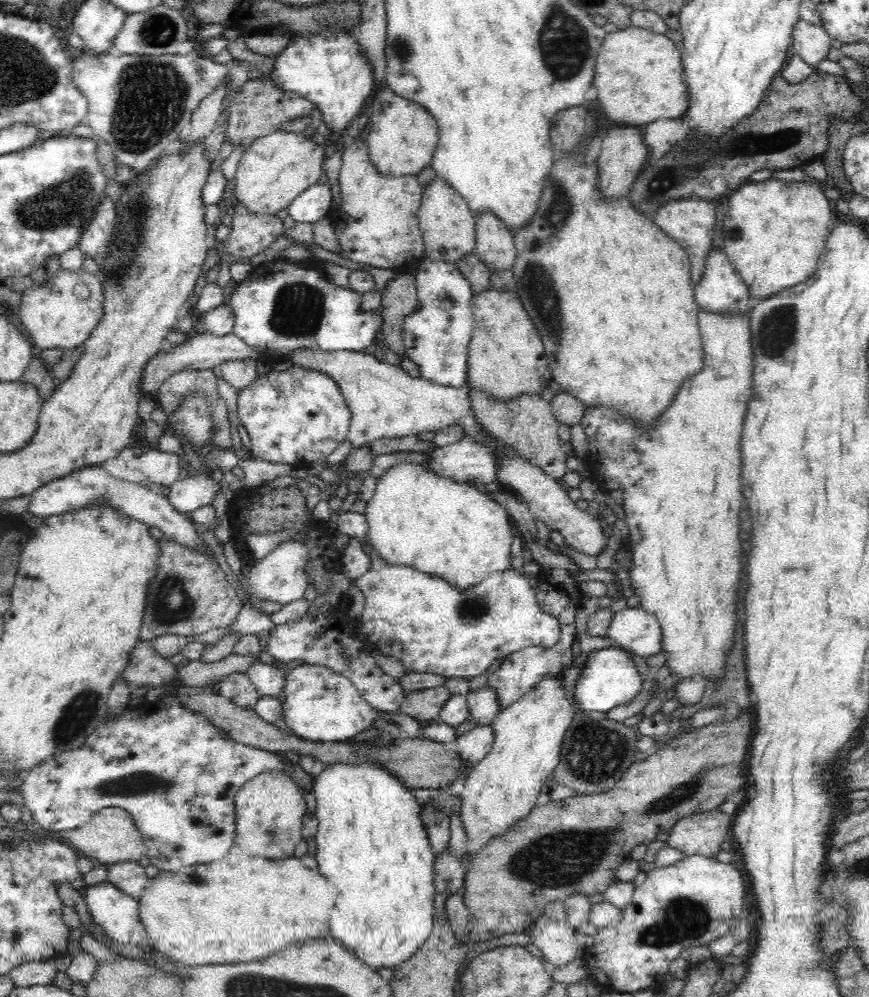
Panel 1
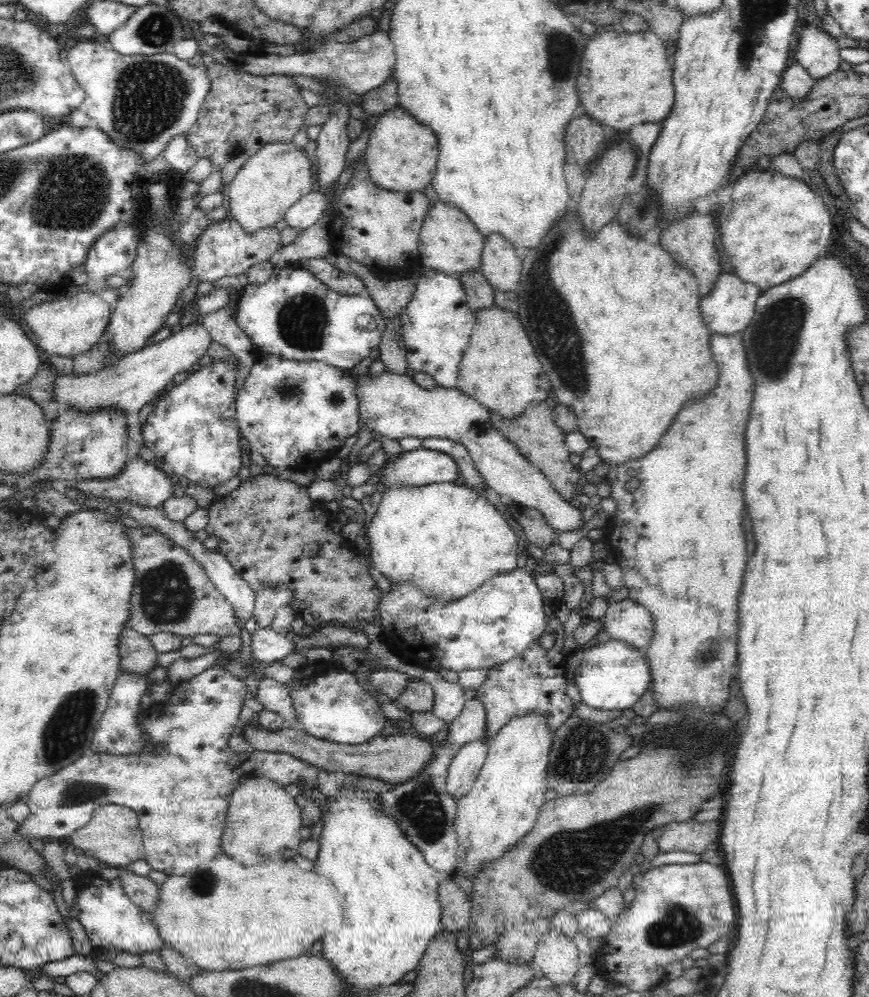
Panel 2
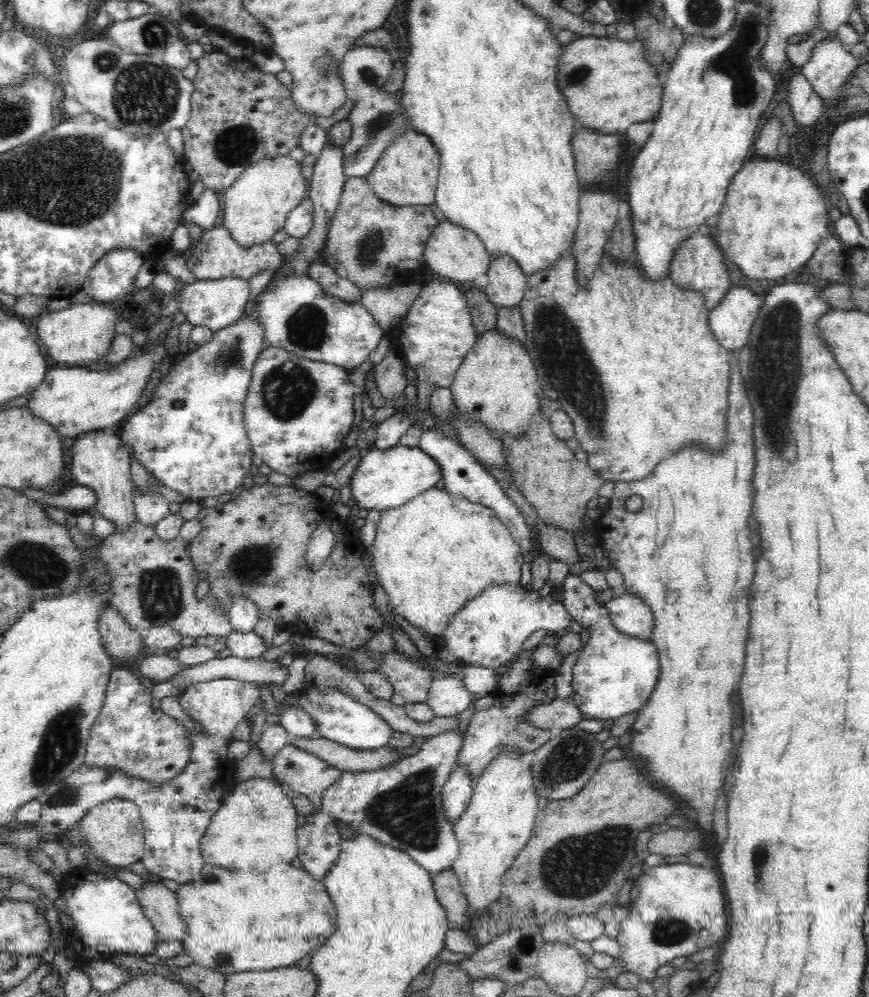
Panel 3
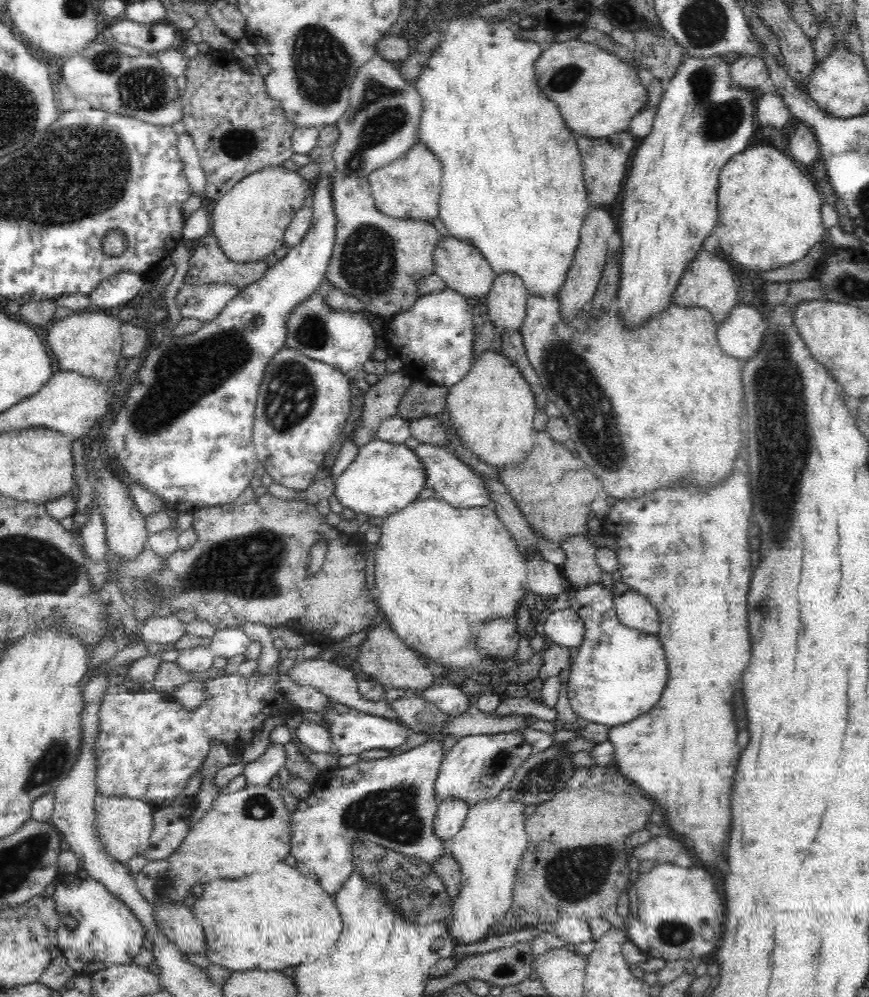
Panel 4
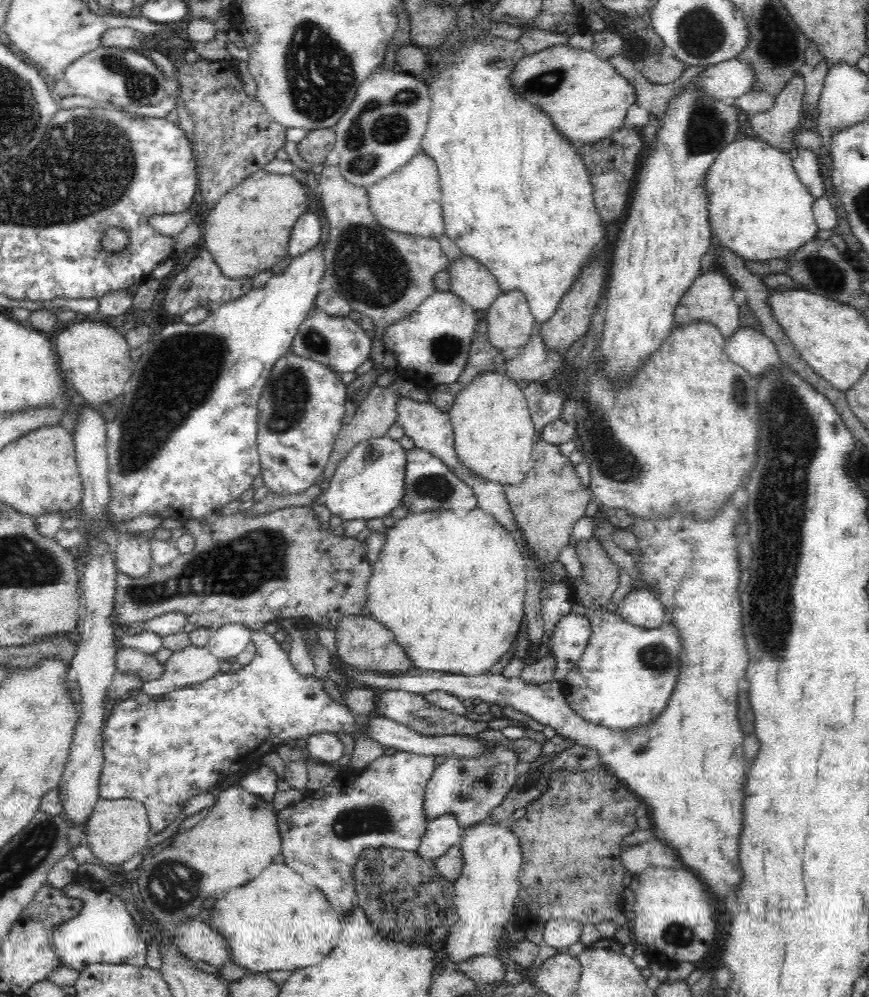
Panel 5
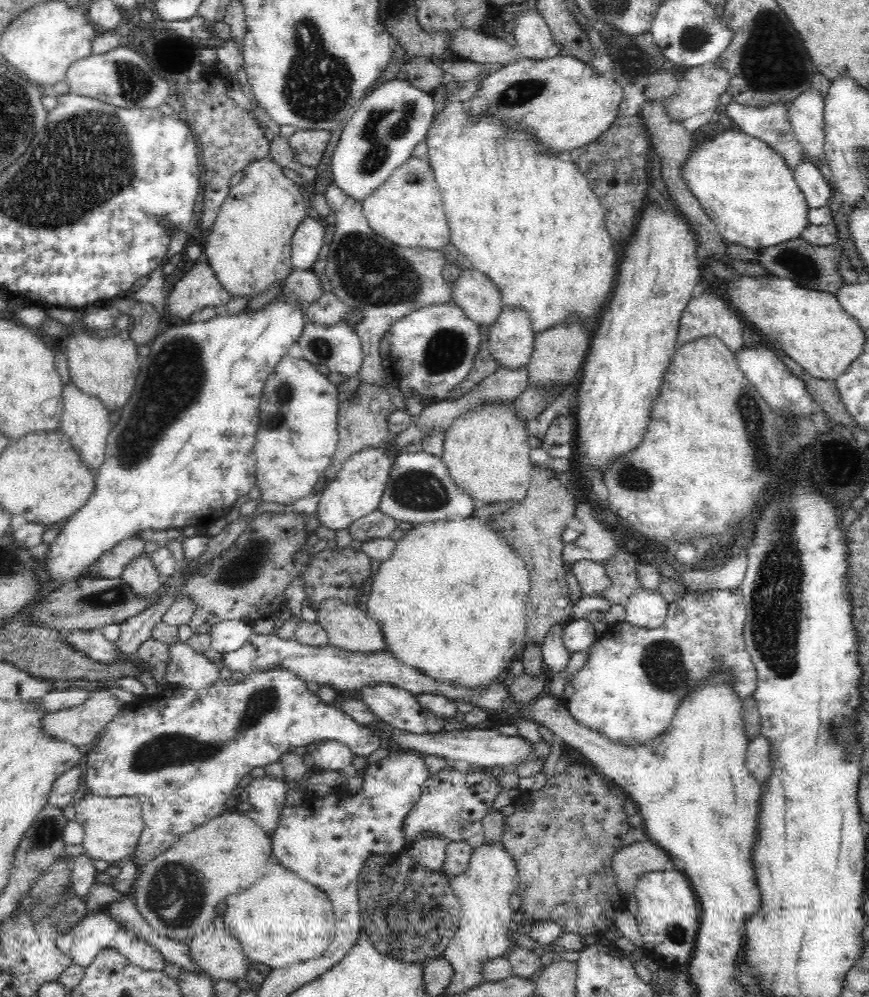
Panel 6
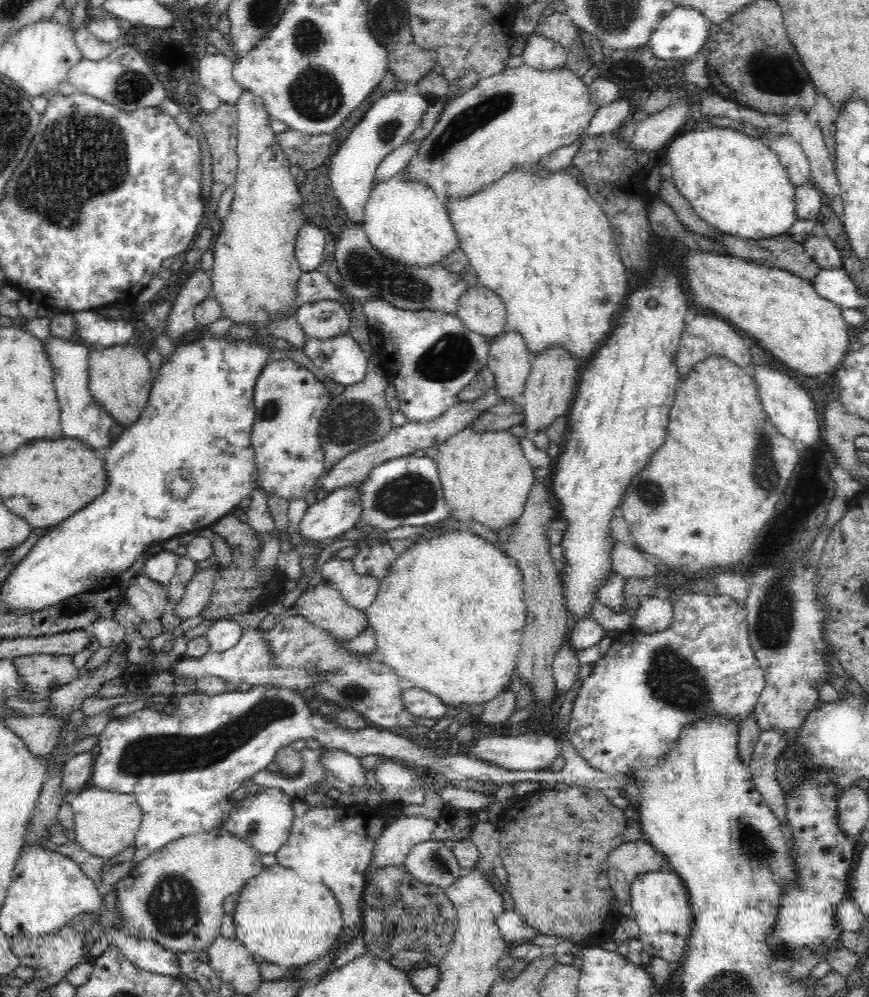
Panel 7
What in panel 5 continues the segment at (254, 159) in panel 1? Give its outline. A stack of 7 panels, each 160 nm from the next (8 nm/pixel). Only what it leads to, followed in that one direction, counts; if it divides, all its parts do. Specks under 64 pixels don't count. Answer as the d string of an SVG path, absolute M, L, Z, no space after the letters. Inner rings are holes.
M256 171L213 206L204 226L204 244L224 277L251 280L288 256L293 226L311 209L308 190L292 175Z

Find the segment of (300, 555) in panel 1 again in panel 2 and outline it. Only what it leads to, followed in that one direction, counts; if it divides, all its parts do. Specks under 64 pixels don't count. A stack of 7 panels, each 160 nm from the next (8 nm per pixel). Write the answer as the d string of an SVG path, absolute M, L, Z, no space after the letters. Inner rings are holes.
M270 587L255 592L255 609L253 619L256 626L268 628L274 620L274 614L280 606L290 605L292 602L292 591L282 587Z

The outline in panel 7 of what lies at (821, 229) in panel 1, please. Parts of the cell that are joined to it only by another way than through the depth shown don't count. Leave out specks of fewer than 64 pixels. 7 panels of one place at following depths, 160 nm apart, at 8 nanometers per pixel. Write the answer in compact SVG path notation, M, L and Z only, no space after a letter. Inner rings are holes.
M730 127L692 129L676 137L667 148L667 173L694 212L710 226L732 237L760 241L785 234L796 220L795 188L778 155L760 139Z

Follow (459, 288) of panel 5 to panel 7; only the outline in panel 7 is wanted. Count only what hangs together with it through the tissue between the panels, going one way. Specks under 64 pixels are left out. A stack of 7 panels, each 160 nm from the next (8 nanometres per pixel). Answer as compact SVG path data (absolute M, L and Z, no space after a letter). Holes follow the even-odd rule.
M482 285L470 287L460 297L456 315L468 331L483 337L499 335L507 323L503 300Z

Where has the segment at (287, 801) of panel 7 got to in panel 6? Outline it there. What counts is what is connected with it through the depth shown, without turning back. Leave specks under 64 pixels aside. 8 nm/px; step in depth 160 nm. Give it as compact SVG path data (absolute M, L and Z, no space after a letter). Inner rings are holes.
M265 775L261 779L252 779L245 789L245 800L250 803L248 817L260 824L270 840L279 816L286 806L285 798L289 786L284 779Z

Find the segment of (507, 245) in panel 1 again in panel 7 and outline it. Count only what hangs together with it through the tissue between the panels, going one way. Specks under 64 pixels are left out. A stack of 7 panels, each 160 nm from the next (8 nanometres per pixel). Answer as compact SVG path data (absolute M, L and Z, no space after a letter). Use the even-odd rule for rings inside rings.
M516 330L500 333L490 345L486 368L494 375L494 390L500 402L522 400L532 357Z

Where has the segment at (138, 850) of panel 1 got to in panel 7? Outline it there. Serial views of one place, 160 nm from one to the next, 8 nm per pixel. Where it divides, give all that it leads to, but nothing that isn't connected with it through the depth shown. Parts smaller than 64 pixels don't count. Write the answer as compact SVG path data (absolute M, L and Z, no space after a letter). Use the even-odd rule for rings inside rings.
M87 785L71 800L71 807L75 841L88 854L108 861L126 848L134 846L143 812L133 794L110 792Z

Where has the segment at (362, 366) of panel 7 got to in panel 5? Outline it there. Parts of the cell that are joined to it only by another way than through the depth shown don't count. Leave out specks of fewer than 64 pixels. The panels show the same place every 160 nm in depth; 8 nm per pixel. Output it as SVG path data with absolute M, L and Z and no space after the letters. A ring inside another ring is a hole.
M314 309L301 322L297 335L293 338L292 351L305 359L324 363L337 374L354 372L363 362L370 359L371 340L350 317L334 317Z

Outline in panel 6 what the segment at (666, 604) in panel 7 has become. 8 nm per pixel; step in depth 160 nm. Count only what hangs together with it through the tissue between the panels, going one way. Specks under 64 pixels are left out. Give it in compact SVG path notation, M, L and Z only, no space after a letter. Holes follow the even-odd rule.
M642 588L625 604L625 620L634 626L654 629L665 621L668 605L657 590L652 592Z

